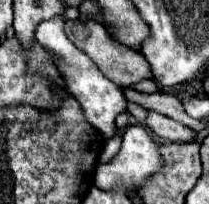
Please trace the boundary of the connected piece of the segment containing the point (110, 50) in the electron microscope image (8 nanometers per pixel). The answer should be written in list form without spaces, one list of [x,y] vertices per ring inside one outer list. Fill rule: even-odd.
[[[65,21],[65,27],[67,27],[67,37],[81,49],[85,51],[95,63],[97,67],[103,71],[105,77],[109,77],[113,83],[117,83],[119,87],[127,87],[127,85],[135,85],[143,79],[153,79],[153,71],[151,71],[151,65],[149,61],[143,57],[143,53],[139,51],[133,51],[121,43],[117,43],[101,23],[97,21],[85,21],[79,23],[79,21]]]

